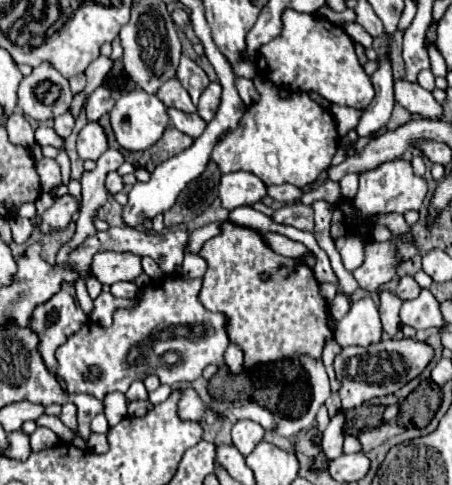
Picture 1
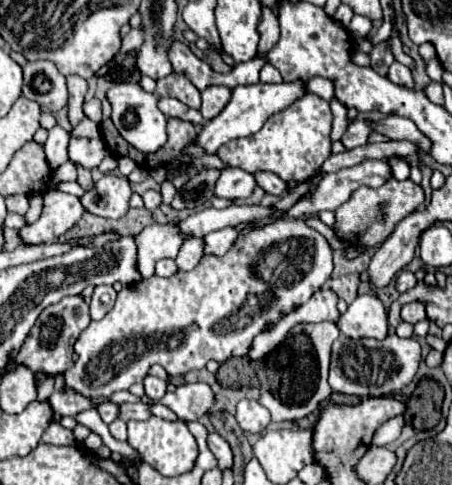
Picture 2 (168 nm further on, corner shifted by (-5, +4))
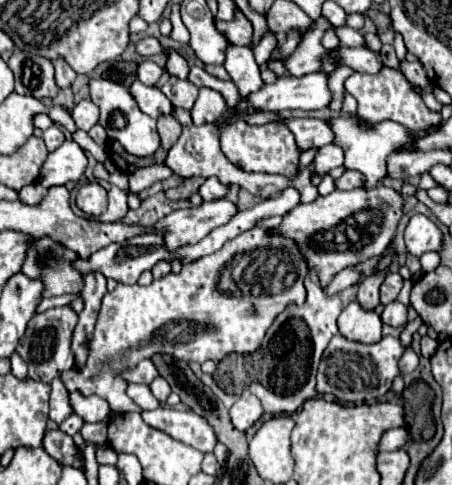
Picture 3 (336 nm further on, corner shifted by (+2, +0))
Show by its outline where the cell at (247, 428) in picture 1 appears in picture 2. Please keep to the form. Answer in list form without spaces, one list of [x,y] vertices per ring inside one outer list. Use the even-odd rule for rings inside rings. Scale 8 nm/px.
[[[241,399],[235,417],[247,433],[261,433],[271,423],[269,411],[255,399]]]

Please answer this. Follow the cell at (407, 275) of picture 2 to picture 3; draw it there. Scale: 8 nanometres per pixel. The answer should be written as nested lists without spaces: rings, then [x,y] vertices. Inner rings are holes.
[[[388,273],[382,287],[380,287],[380,301],[386,305],[386,303],[392,303],[398,293],[402,289],[402,277],[400,273]]]

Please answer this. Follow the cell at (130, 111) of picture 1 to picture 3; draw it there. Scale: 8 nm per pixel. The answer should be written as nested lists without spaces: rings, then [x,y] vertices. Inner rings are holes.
[[[108,79],[90,81],[90,97],[100,107],[100,125],[106,129],[108,137],[118,141],[130,155],[148,157],[160,147],[160,137],[156,131],[156,119],[144,115],[140,107],[136,107],[136,99],[122,83],[114,83]]]

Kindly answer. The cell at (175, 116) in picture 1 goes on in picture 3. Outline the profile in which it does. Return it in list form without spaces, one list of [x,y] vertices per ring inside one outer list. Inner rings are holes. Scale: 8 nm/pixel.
[[[134,81],[130,91],[134,99],[138,101],[140,109],[152,119],[158,119],[160,115],[174,115],[174,105],[168,101],[168,97],[158,87],[146,87],[140,81]]]

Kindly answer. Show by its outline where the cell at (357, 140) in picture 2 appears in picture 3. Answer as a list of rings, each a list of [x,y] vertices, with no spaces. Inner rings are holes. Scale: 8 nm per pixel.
[[[330,143],[330,145],[320,147],[318,155],[314,157],[314,171],[320,175],[326,175],[330,169],[334,169],[342,163],[344,163],[344,151],[340,151],[340,147],[336,147],[336,143]]]

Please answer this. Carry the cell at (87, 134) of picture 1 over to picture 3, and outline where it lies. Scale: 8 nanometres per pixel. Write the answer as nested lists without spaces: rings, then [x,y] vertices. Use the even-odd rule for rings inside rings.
[[[64,141],[56,151],[48,155],[40,171],[40,185],[54,187],[78,181],[86,171],[86,155],[76,141]]]

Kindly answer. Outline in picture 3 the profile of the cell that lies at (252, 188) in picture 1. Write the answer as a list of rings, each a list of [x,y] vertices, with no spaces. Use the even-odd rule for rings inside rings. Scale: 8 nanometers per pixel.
[[[210,177],[204,181],[204,185],[198,191],[204,201],[214,201],[214,199],[224,199],[228,193],[228,185],[220,183],[216,177]]]

